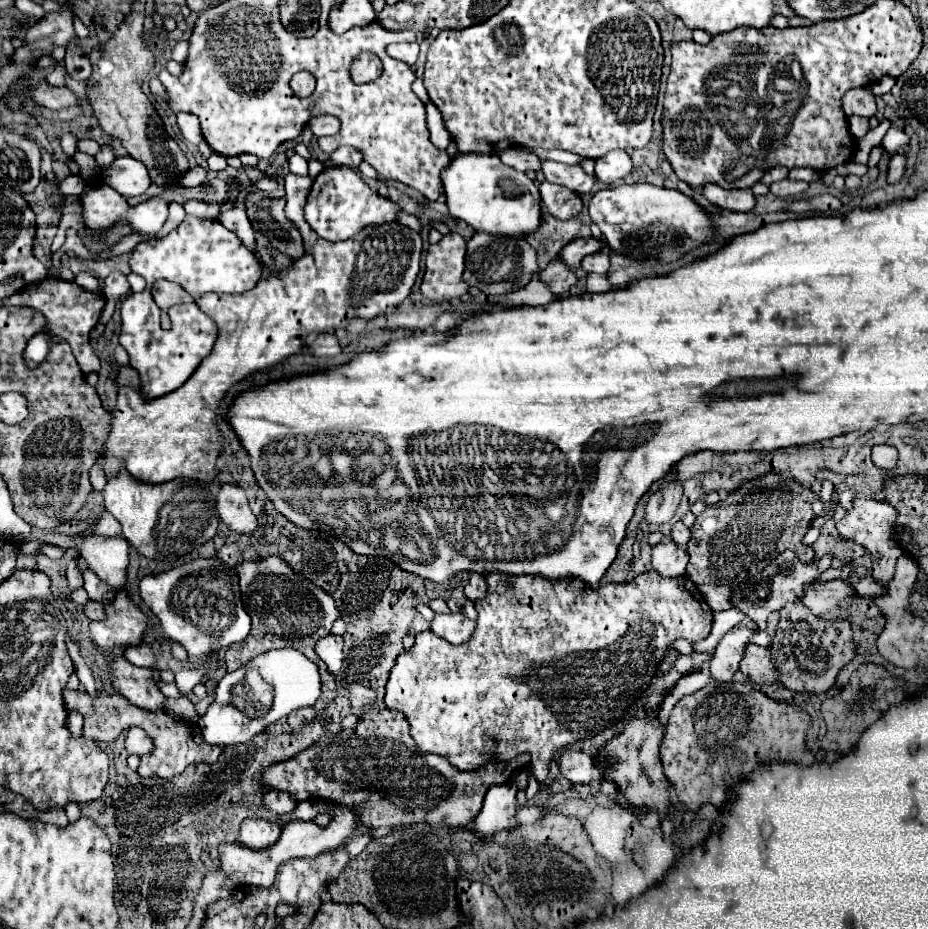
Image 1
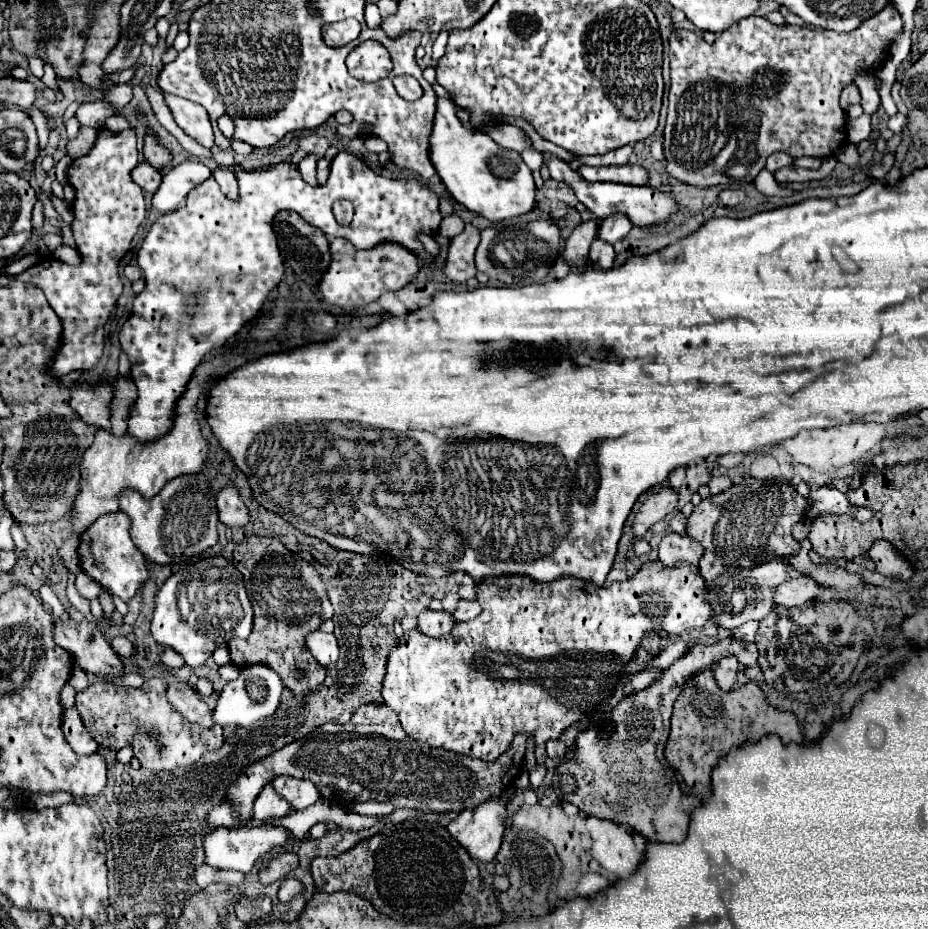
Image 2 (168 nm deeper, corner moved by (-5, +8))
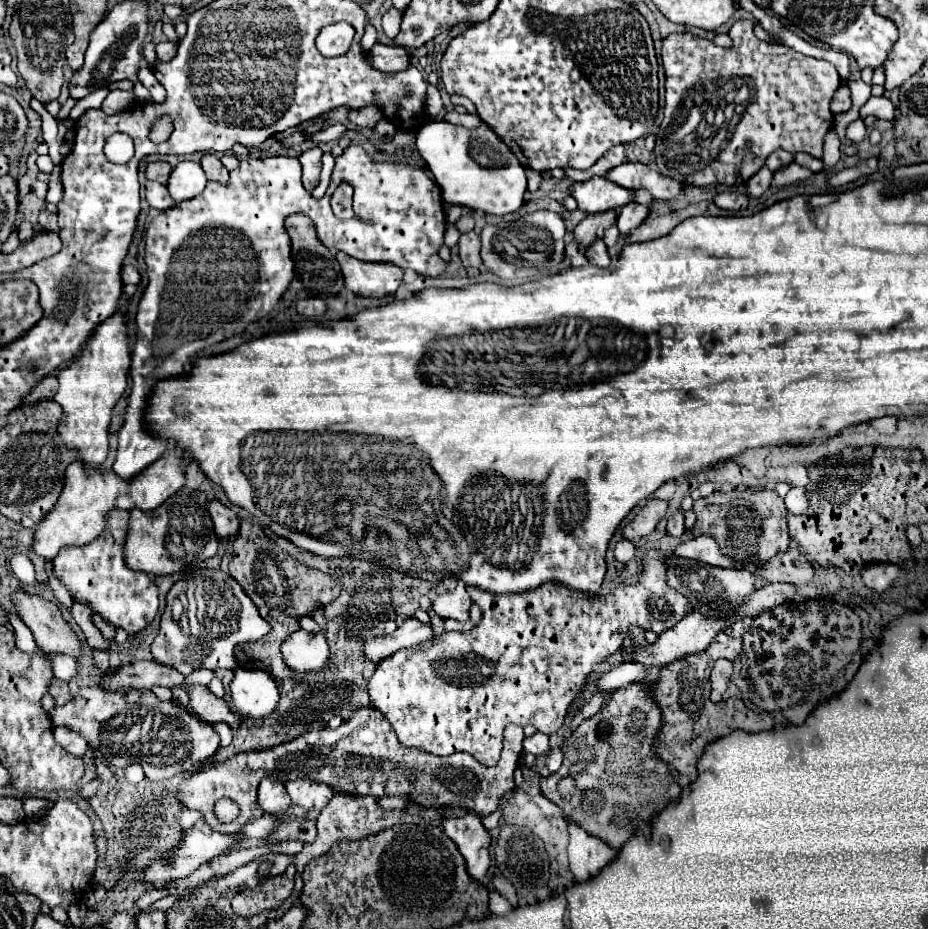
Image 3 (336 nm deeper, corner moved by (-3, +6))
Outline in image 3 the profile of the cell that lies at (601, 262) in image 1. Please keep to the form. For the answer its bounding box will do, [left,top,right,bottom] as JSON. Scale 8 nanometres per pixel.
[583,240,611,268]

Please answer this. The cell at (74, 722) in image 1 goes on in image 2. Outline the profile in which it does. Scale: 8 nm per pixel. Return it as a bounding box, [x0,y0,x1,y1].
[63,708,99,754]

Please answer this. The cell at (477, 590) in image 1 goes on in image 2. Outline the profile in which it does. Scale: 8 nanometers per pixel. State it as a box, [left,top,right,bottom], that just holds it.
[459,574,479,600]

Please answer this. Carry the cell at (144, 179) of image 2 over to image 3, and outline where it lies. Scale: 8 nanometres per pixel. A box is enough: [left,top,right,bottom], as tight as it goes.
[145,182,175,210]

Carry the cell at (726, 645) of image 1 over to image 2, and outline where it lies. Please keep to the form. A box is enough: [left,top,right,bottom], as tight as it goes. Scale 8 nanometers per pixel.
[713,654,739,691]

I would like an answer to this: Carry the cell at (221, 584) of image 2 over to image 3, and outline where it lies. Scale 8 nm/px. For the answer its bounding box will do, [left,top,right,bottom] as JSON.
[151,570,271,676]

